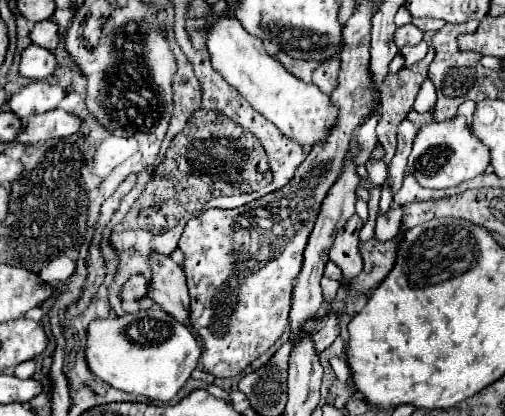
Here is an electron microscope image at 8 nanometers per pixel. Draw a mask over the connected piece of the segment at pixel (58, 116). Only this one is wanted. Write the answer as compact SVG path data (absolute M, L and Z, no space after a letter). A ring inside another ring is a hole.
M56 108L52 112L28 116L28 120L22 120L22 122L24 122L24 128L22 128L20 136L16 136L16 140L22 144L36 144L36 142L50 140L50 138L72 136L82 126L80 116L76 116L72 112L64 112L60 108Z

